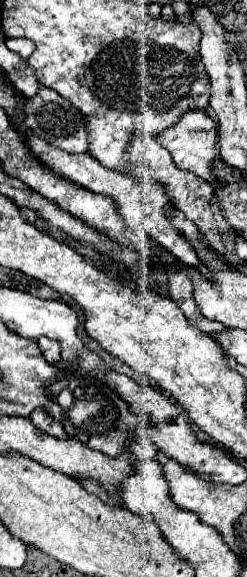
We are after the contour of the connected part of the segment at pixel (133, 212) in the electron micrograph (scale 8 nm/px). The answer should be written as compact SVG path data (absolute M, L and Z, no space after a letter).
M23 130L23 134L27 134L27 144L29 144L29 148L43 160L43 164L45 164L49 170L53 170L55 174L59 174L59 176L63 176L63 178L67 178L67 180L71 180L71 182L75 182L75 184L79 184L79 186L91 190L91 192L97 192L97 194L105 194L105 196L115 198L115 202L117 202L117 206L119 206L119 212L121 212L123 220L127 222L127 226L131 226L131 228L141 226L143 230L147 230L149 236L153 236L153 240L155 240L161 248L169 250L169 252L171 252L175 258L179 258L183 264L195 266L195 262L199 262L197 256L195 256L195 252L193 252L193 248L191 248L191 244L189 244L181 234L177 234L177 230L171 226L169 218L165 216L165 212L173 206L173 202L169 200L169 196L165 196L165 188L163 188L161 184L157 184L157 182L153 182L153 180L137 182L137 180L133 180L133 178L127 178L127 176L123 176L123 174L119 174L119 172L113 172L113 170L101 166L101 164L99 164L93 156L89 156L89 154L69 154L69 152L63 152L63 150L59 150L59 148L53 148L51 144L47 144L47 142L41 140L41 138L35 138L33 132L29 132L29 130Z

